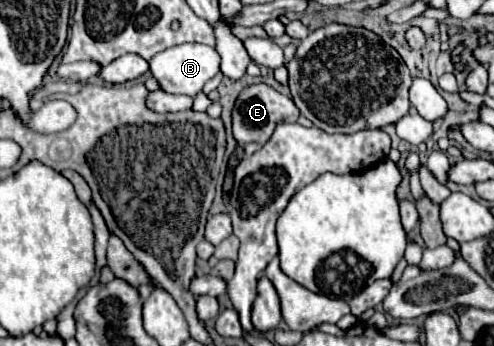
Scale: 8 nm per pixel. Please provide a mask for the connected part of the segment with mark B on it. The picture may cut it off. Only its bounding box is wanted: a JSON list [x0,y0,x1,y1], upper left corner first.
[150,43,220,95]

